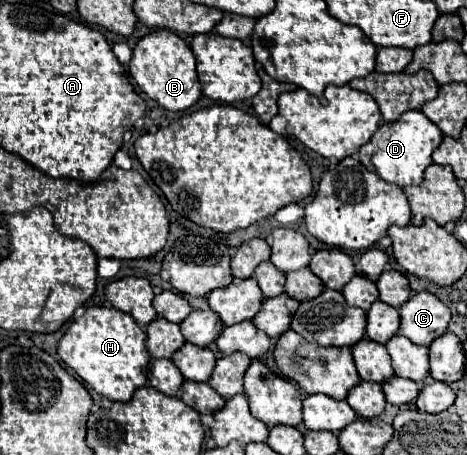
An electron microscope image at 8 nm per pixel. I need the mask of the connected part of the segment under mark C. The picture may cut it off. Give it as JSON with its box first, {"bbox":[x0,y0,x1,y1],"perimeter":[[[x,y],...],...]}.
{"bbox":[400,291,450,347],"perimeter":[[[430,291],[414,293],[400,309],[400,335],[416,345],[428,347],[442,335],[450,321],[450,309]]]}

